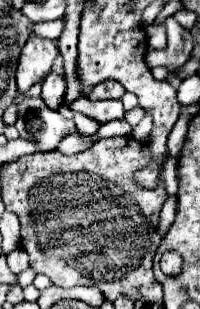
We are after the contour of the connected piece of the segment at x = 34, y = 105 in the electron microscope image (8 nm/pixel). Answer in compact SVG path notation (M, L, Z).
M25 98L17 104L17 130L25 140L37 140L41 152L57 148L59 140L75 130L73 120L65 120L59 112L47 108L43 98Z

